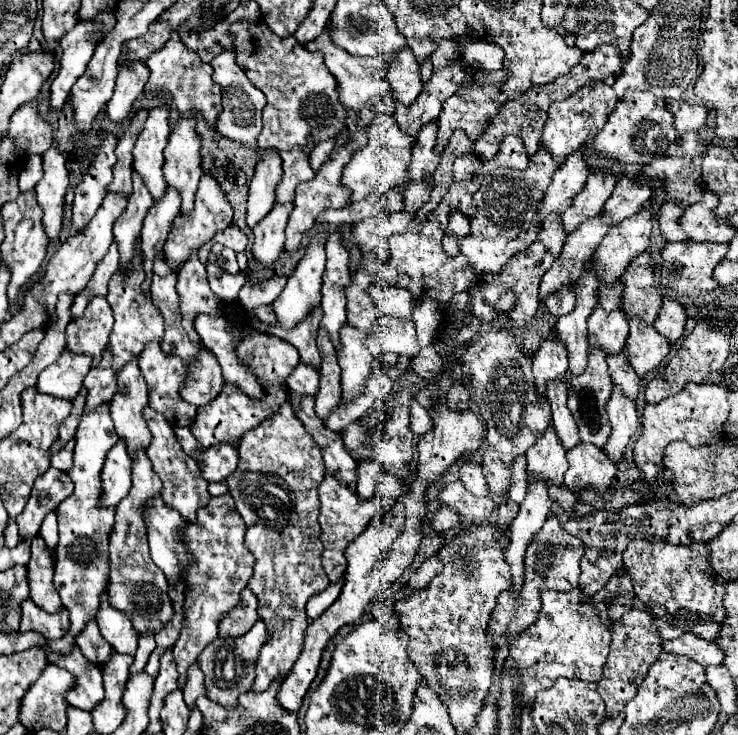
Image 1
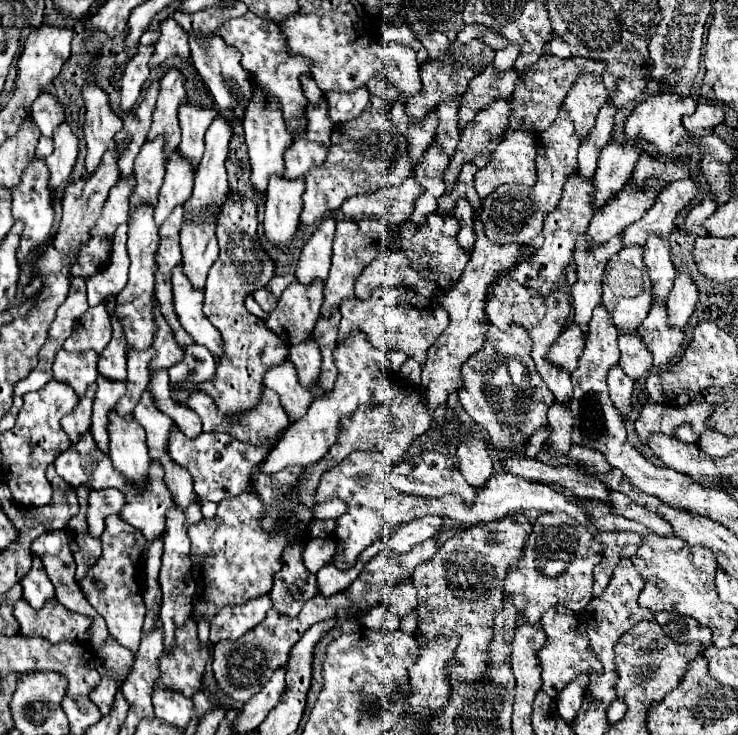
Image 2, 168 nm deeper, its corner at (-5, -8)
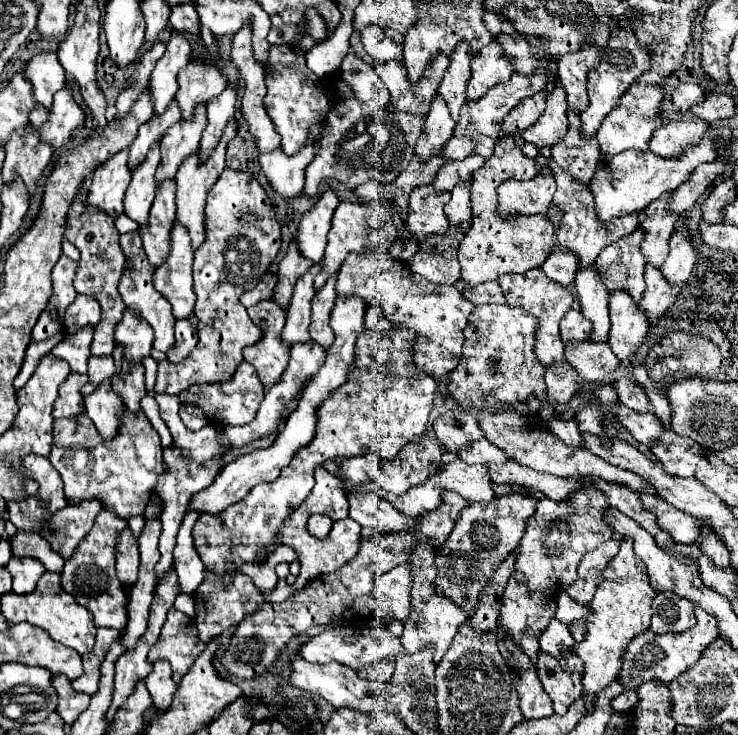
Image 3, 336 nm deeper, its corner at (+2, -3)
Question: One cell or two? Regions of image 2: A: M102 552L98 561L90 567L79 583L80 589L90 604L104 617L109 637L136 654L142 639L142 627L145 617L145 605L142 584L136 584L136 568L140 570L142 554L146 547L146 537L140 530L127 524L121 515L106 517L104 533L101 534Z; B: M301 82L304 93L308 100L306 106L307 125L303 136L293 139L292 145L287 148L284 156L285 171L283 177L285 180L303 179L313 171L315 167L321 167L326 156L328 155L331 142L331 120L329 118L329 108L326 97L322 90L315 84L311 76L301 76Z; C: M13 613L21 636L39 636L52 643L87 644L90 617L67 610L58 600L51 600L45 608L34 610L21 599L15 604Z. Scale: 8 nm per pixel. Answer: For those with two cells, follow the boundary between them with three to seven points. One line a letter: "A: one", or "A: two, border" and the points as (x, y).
A: one
B: one
C: one

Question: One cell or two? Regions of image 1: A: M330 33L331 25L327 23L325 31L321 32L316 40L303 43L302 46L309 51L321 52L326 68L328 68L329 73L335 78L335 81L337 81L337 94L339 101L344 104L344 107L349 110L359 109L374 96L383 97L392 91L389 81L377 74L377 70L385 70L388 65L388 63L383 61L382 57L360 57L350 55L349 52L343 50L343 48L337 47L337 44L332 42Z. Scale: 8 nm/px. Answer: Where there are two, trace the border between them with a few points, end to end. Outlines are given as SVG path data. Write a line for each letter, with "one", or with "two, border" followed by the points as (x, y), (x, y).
A: one

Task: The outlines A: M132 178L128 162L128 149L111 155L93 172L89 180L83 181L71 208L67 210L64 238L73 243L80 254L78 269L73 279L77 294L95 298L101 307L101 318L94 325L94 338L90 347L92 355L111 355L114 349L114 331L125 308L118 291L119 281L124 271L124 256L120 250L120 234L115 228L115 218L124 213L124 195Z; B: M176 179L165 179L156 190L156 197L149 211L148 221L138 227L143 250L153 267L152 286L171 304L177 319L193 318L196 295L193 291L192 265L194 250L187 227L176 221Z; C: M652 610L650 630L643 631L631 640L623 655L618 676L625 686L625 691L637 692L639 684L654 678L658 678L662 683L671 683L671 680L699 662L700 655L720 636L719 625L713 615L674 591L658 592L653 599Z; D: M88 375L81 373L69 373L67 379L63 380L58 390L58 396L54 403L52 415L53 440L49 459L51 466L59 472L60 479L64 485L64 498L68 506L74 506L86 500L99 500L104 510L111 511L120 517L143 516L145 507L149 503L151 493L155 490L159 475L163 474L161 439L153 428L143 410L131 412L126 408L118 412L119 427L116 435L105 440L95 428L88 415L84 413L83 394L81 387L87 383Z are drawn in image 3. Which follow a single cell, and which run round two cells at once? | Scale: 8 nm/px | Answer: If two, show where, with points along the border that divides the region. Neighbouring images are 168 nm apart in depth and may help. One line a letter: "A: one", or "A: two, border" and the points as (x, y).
A: two, border (89, 180), (86, 201), (92, 206), (99, 206), (114, 218)
B: two, border (175, 220), (171, 224), (169, 250), (166, 258), (155, 267)
C: two, border (695, 606), (693, 608), (695, 617), (693, 626), (678, 633), (657, 634), (649, 630)
D: two, border (83, 413), (68, 416), (54, 419)

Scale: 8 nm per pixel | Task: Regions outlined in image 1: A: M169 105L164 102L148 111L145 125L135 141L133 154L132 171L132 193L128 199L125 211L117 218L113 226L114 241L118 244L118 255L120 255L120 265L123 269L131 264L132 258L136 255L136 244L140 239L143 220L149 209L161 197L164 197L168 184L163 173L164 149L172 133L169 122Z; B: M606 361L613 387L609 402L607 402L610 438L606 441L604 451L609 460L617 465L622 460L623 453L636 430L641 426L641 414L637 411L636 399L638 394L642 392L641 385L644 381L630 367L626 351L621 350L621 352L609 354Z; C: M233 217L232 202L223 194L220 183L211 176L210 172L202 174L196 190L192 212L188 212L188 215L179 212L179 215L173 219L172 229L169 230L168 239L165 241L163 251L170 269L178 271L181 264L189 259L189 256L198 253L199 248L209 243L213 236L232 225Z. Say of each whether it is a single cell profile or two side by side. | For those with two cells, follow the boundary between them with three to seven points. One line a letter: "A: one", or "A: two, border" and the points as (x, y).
A: two, border (133, 170), (140, 177), (155, 201)
B: two, border (613, 386), (619, 386), (631, 398), (635, 399)
C: one

